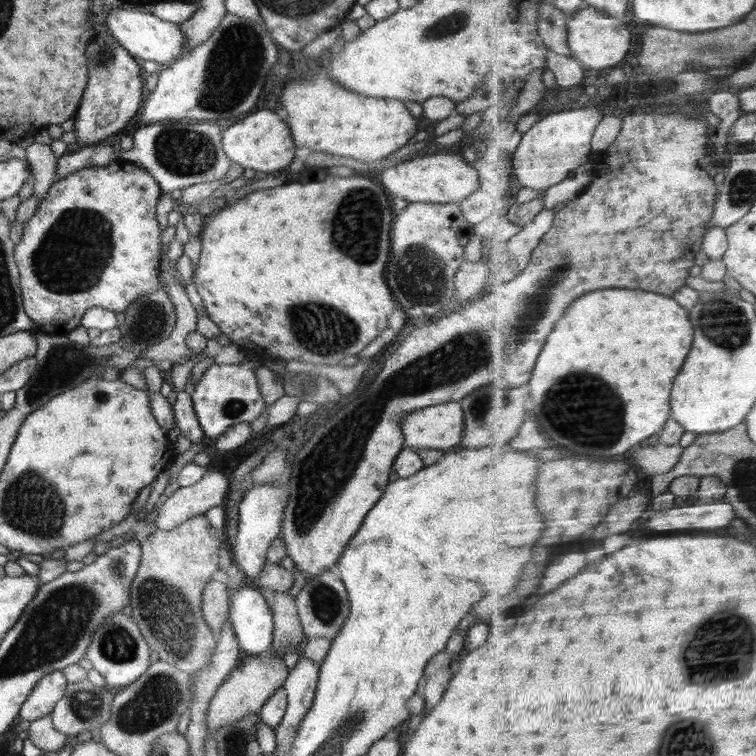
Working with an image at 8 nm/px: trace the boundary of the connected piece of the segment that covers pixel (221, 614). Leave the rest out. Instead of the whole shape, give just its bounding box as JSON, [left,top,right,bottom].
[201,579,229,636]

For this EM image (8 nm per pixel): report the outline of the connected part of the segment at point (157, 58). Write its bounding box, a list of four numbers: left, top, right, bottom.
[99,9,187,63]

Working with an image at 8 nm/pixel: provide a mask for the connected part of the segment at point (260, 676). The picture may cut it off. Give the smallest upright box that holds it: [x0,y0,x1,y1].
[206,652,288,736]

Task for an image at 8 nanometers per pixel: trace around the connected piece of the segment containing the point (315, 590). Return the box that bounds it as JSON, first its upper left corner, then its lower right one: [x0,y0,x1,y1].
[295,569,351,641]

